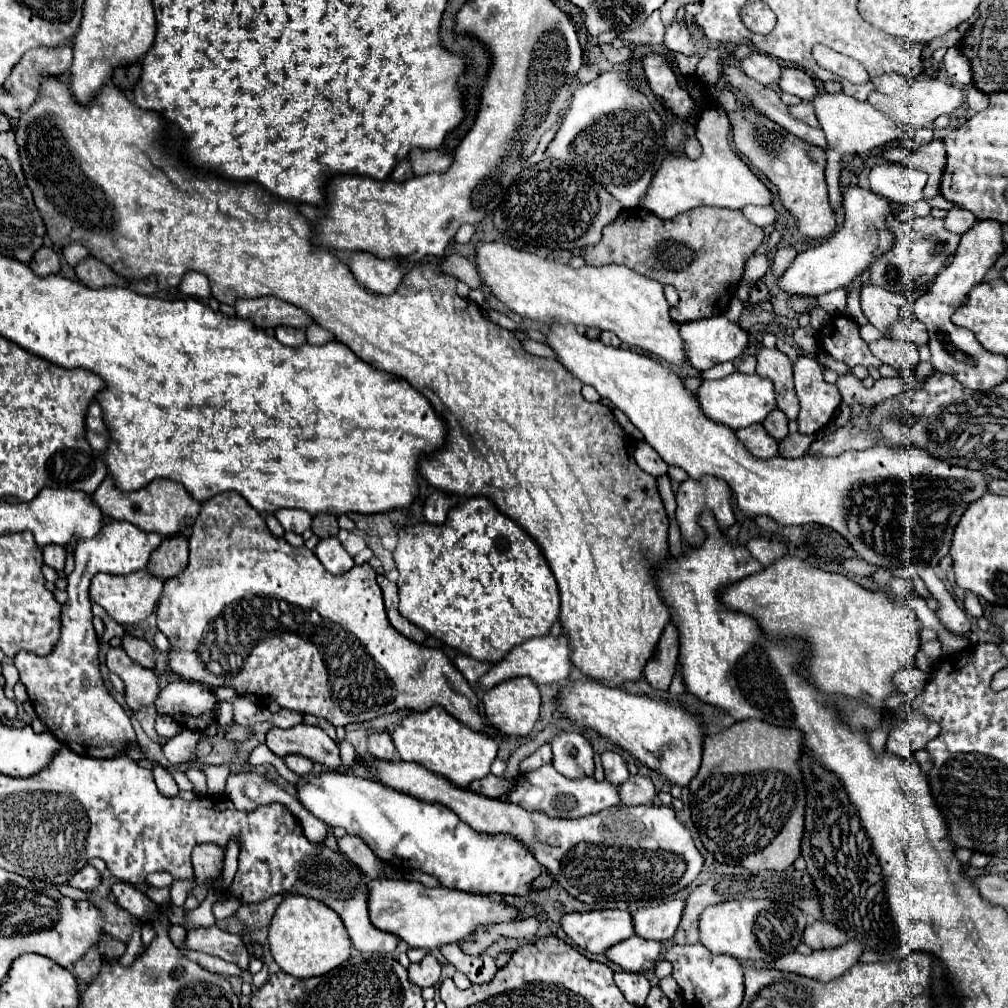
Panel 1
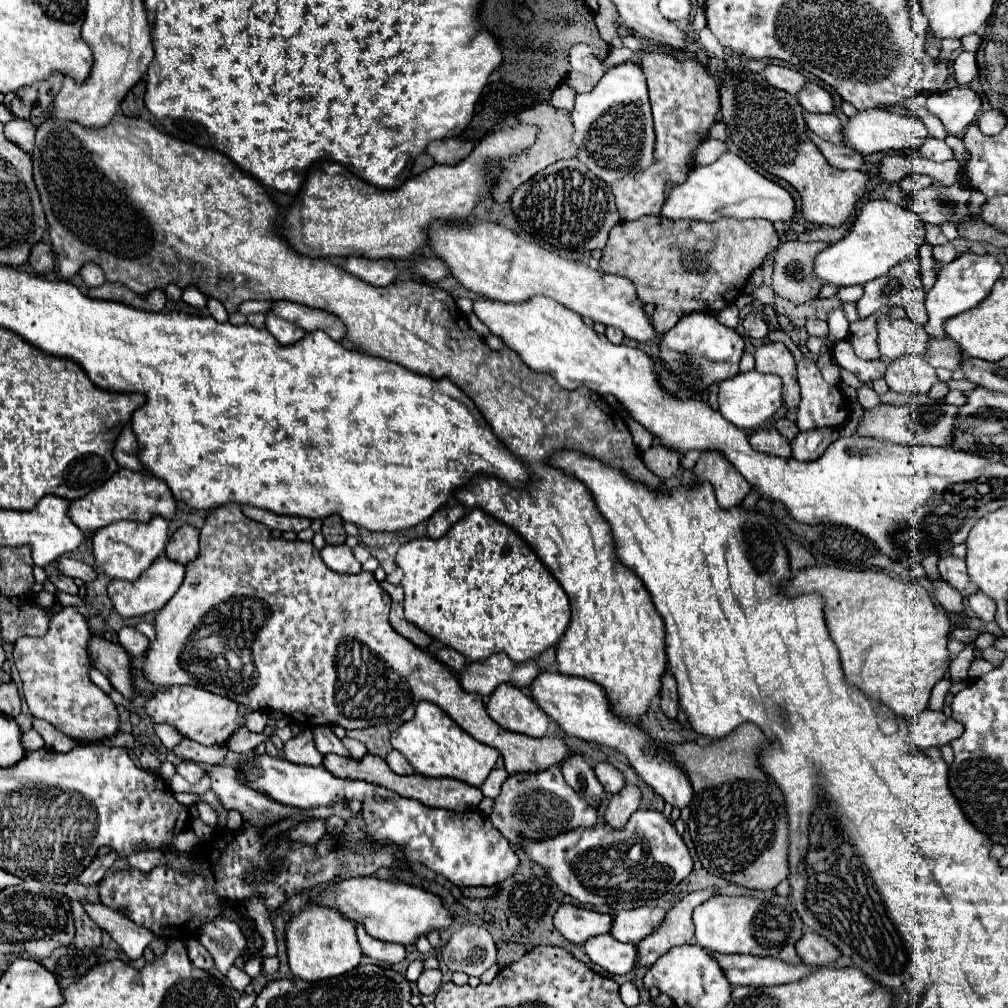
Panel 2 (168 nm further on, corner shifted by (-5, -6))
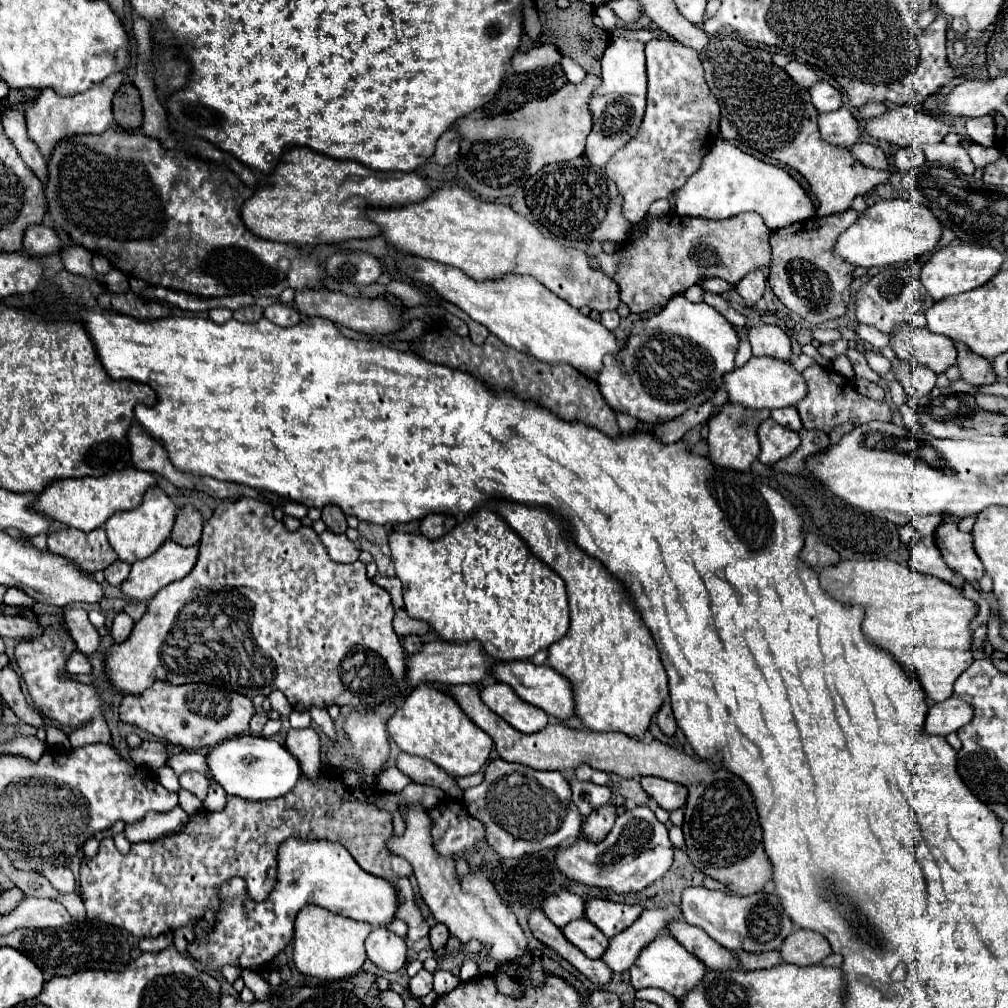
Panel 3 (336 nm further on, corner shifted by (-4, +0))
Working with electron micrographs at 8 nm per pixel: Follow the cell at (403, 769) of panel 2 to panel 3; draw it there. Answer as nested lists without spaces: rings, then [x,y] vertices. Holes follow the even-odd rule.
[[[400,752],[400,756],[396,758],[396,768],[406,776],[410,776],[412,782],[436,786],[436,788],[442,788],[452,798],[462,798],[462,790],[458,788],[456,780],[450,774],[446,774],[442,768],[432,764],[430,760]]]

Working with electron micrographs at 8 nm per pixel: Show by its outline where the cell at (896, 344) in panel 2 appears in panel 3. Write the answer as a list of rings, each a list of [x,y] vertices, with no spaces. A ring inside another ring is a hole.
[[[910,324],[896,326],[896,330],[892,330],[890,348],[898,358],[928,366],[938,374],[956,364],[956,348],[950,338],[932,334],[926,328],[914,328]]]

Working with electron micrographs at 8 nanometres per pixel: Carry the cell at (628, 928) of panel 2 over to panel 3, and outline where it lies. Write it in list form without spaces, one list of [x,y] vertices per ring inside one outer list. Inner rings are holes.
[[[594,898],[586,904],[586,918],[596,924],[608,938],[620,934],[632,922],[636,922],[636,916],[644,912],[644,906],[640,904],[618,904],[602,898]]]

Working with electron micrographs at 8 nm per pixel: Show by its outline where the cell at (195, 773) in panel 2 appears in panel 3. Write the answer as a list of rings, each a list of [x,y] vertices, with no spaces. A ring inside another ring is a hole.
[[[184,772],[184,774],[180,774],[180,786],[184,790],[190,790],[192,794],[196,794],[200,800],[204,800],[206,794],[208,794],[208,780],[200,772]]]

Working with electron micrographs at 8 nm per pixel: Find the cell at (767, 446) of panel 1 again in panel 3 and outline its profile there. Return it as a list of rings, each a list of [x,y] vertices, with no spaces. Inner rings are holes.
[[[772,418],[764,420],[758,426],[758,440],[760,440],[760,462],[774,464],[786,456],[790,456],[800,446],[798,432],[792,432]]]

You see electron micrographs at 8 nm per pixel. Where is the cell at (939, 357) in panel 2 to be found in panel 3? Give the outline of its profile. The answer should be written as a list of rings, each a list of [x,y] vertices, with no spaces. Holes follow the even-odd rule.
[[[954,342],[954,346],[956,346],[956,352],[958,352],[956,366],[960,370],[962,380],[966,380],[968,384],[974,384],[974,386],[992,384],[992,382],[998,380],[994,370],[992,370],[992,364],[986,358],[972,354],[972,350],[968,350],[968,346],[964,346],[964,344]]]

